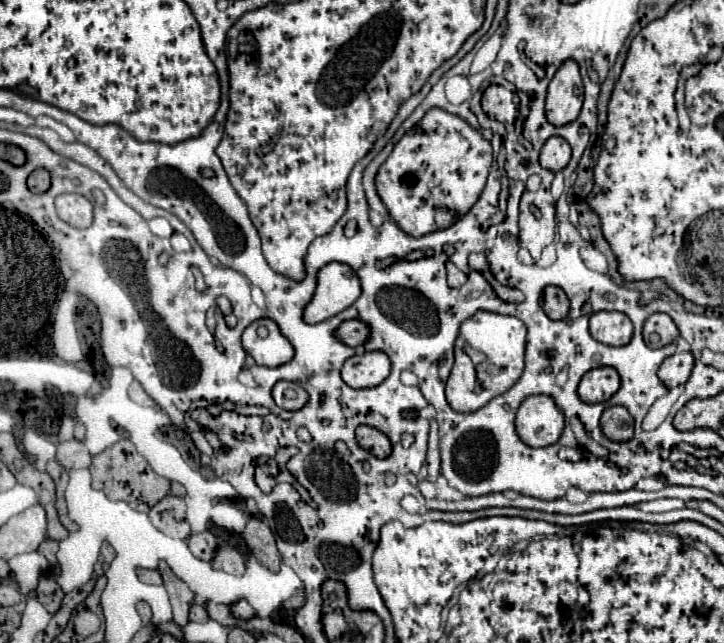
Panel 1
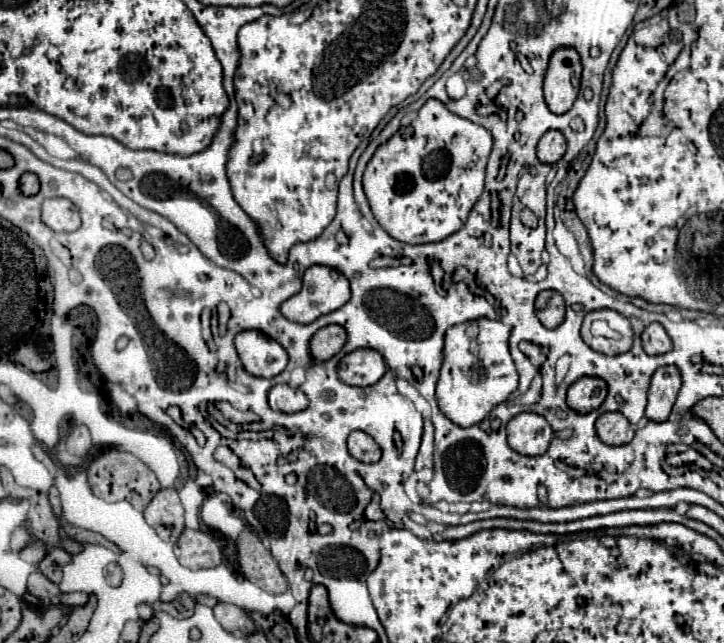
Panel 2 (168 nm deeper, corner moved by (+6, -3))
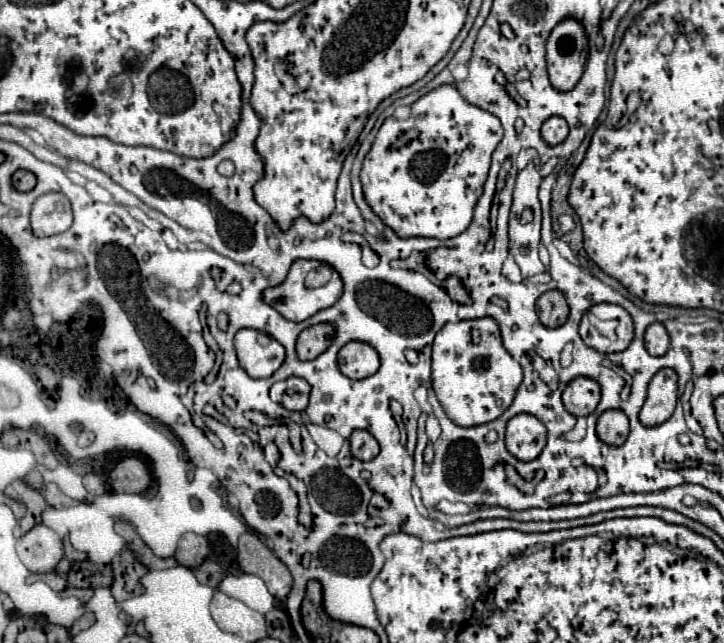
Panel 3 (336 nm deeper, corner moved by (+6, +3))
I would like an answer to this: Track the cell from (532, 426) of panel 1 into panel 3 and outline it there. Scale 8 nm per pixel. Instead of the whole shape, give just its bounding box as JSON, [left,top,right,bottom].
[506,413,546,459]

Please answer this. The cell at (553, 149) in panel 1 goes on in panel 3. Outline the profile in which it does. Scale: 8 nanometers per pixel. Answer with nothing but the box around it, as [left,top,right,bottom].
[542,117,568,145]

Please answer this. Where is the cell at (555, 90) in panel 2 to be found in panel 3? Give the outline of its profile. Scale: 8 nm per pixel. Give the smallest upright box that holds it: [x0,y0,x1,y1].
[546,21,588,91]

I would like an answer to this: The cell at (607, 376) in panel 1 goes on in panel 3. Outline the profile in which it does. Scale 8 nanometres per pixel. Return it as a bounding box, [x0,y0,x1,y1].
[562,377,600,415]

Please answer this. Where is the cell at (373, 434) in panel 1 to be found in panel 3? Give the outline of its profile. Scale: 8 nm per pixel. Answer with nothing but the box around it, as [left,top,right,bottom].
[350,429,380,461]

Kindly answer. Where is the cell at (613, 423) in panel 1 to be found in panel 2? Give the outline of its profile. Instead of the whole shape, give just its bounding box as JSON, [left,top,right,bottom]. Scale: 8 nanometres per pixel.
[596,413,634,445]

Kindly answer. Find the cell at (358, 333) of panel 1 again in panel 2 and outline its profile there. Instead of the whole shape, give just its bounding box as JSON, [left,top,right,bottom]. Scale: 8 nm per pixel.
[310,325,346,361]

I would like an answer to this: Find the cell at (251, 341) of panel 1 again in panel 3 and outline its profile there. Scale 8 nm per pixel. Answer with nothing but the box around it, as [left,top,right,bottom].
[234,329,286,379]

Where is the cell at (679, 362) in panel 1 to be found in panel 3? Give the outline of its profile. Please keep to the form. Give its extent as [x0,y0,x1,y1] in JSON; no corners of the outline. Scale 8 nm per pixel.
[640,369,678,425]

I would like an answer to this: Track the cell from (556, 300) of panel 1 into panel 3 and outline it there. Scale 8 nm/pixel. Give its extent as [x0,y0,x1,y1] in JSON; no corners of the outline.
[538,289,568,327]

